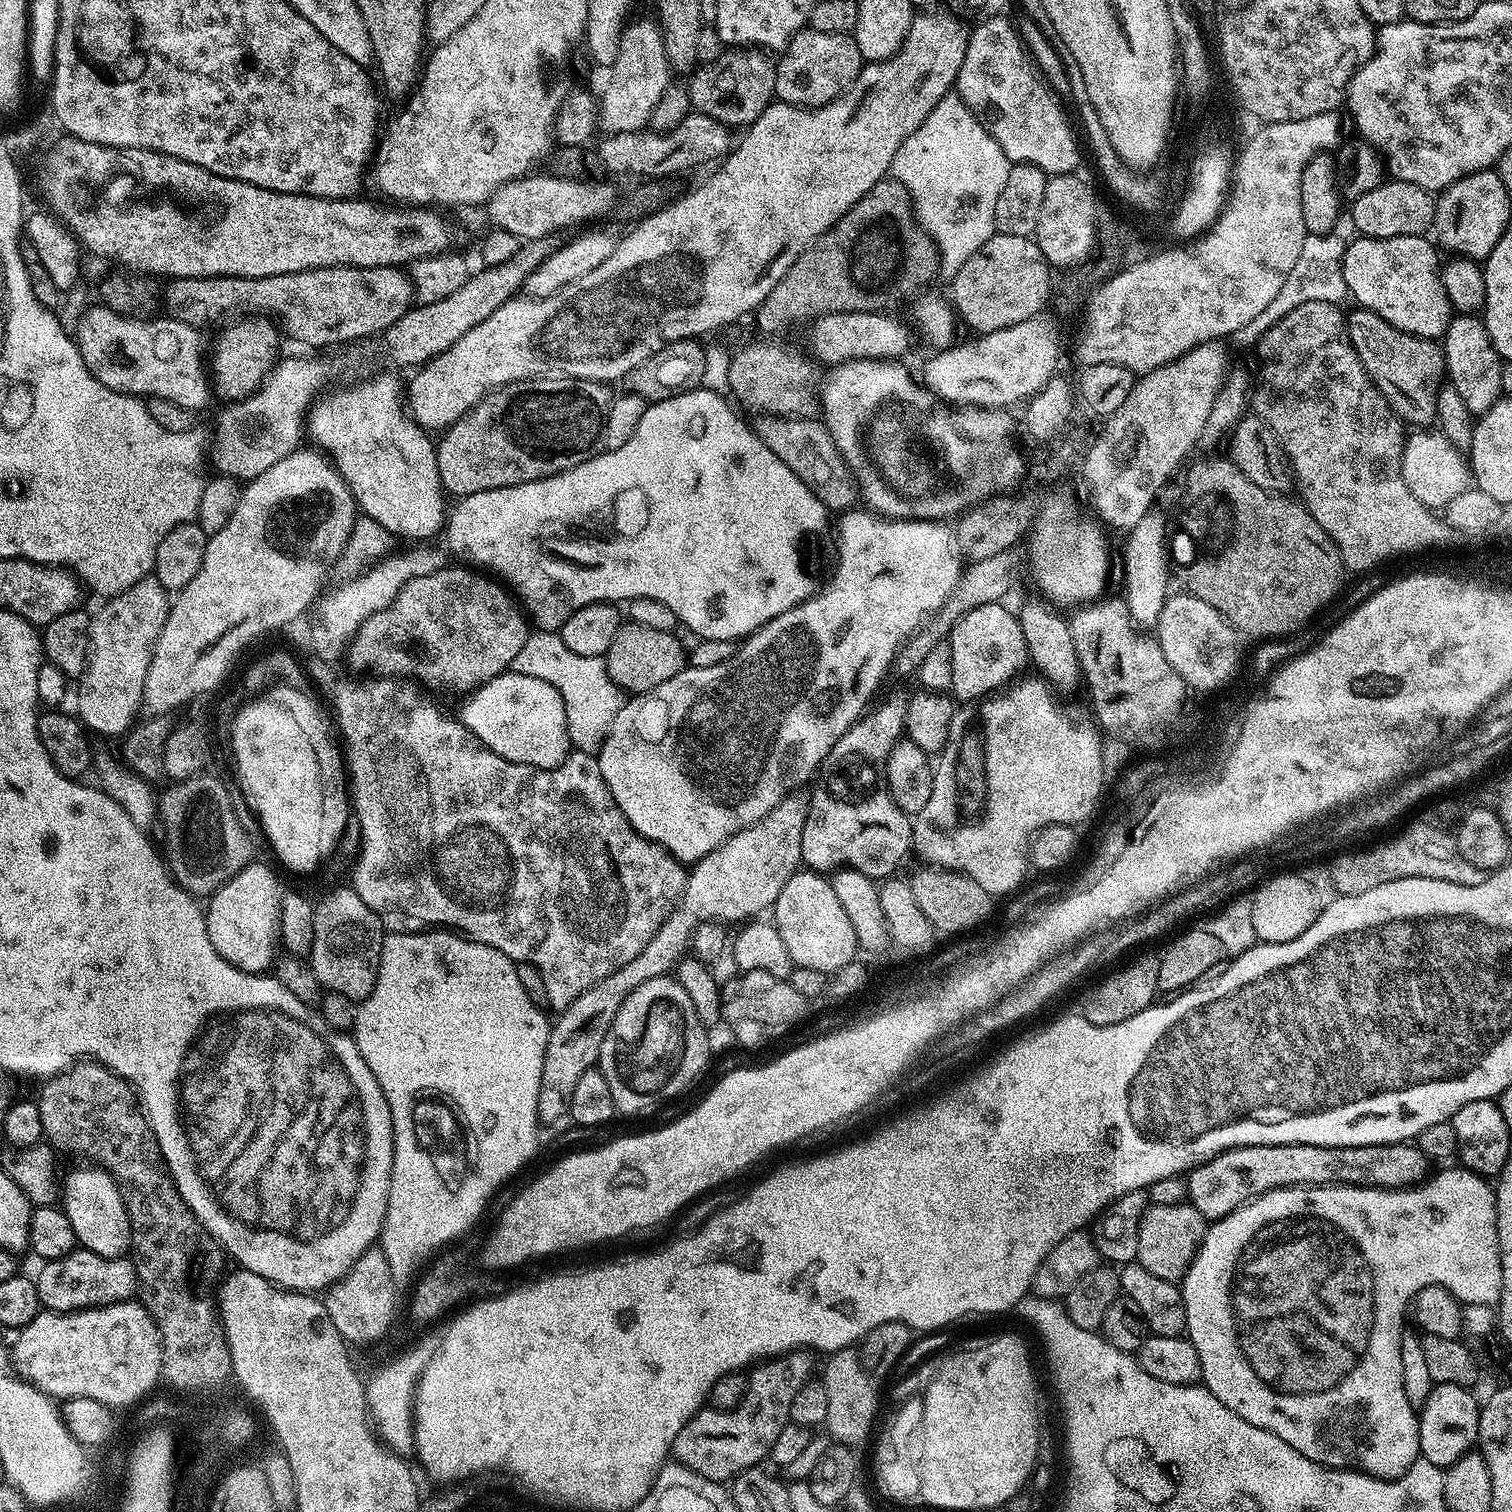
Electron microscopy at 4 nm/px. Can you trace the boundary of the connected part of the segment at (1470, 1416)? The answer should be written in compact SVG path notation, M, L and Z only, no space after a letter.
M1438 1384L1433 1387L1430 1398L1426 1398L1424 1407L1419 1409L1420 1455L1441 1470L1449 1468L1451 1464L1458 1462L1458 1458L1473 1451L1477 1443L1481 1405L1478 1400L1476 1404L1472 1395L1469 1389L1462 1386Z

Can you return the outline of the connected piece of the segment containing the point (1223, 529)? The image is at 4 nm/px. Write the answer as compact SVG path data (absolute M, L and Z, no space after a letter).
M1212 456L1209 460L1194 460L1187 465L1182 492L1189 508L1189 532L1200 544L1200 559L1190 574L1191 595L1202 598L1206 606L1214 606L1237 633L1283 638L1287 632L1302 627L1319 608L1326 607L1335 598L1342 573L1340 550L1299 499L1287 500L1284 494L1267 492L1250 482L1231 459L1219 460Z

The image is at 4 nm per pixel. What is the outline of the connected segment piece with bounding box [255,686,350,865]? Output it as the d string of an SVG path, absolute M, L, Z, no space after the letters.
M273 686L260 692L255 699L259 704L272 704L272 708L288 712L288 716L296 720L300 736L308 740L308 752L312 752L312 764L316 764L316 788L320 788L320 844L316 844L316 860L323 865L328 860L328 855L331 857L335 853L336 844L350 815L350 788L346 783L346 764L342 759L341 749L338 744L336 749L335 742L328 737L328 728L308 696L307 691L289 686Z

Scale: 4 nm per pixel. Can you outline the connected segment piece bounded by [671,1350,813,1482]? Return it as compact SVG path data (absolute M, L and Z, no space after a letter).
M793 1350L784 1353L783 1356L774 1356L757 1363L747 1373L748 1389L742 1402L738 1402L738 1406L730 1410L718 1410L705 1406L699 1412L694 1413L690 1422L686 1422L686 1426L682 1426L678 1438L674 1438L672 1443L671 1455L675 1463L684 1464L690 1470L694 1470L694 1474L707 1480L728 1482L733 1476L745 1472L747 1468L757 1467L764 1462L760 1460L767 1461L778 1434L782 1434L782 1430L792 1419L790 1406L794 1406L794 1396L802 1390L804 1384L813 1379L812 1356L813 1353L808 1350Z

